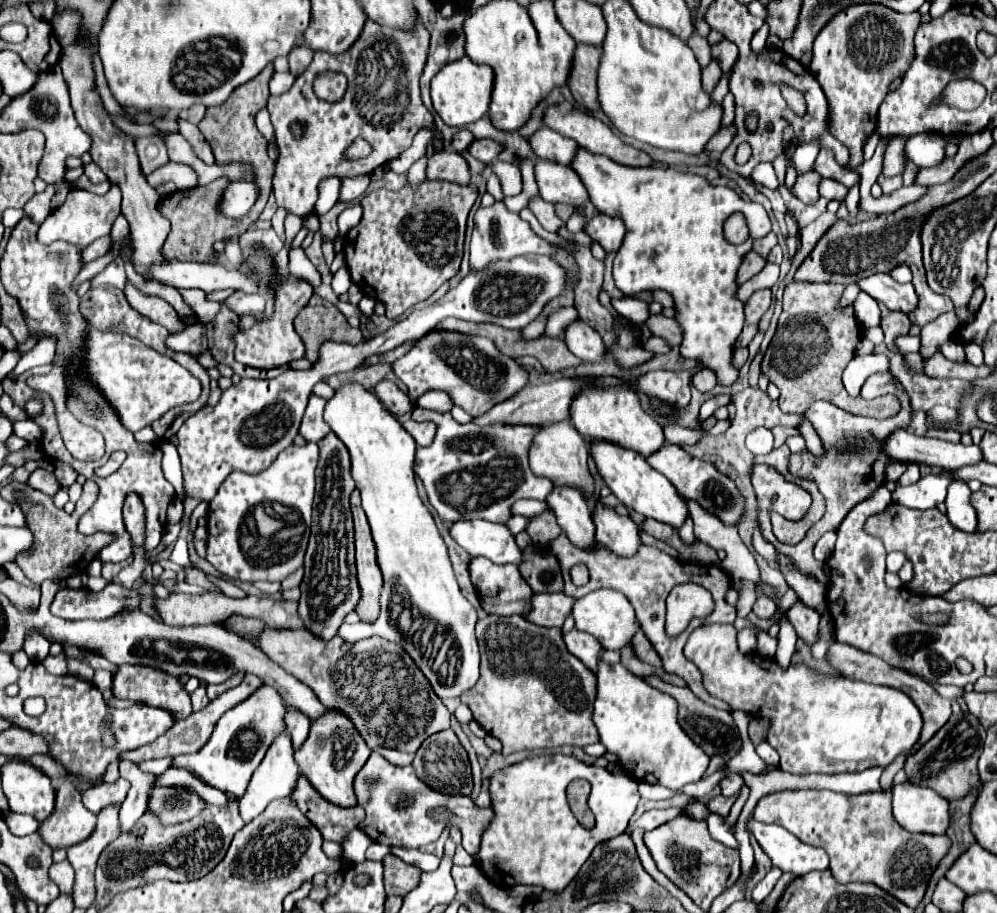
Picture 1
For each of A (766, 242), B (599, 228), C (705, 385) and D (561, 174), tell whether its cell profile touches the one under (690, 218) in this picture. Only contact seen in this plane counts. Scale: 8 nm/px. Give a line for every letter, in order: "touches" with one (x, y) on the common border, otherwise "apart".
A: touches (758, 238)
B: touches (622, 223)
C: touches (713, 370)
D: touches (582, 182)

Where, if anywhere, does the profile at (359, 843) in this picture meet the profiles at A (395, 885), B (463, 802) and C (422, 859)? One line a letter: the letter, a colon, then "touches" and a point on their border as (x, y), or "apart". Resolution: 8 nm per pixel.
A: apart
B: touches (366, 834)
C: apart

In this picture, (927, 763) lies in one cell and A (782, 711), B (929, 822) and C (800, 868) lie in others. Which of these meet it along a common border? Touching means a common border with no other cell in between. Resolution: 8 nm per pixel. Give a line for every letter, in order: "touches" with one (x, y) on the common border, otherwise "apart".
A: touches (913, 751)
B: touches (930, 789)
C: apart

